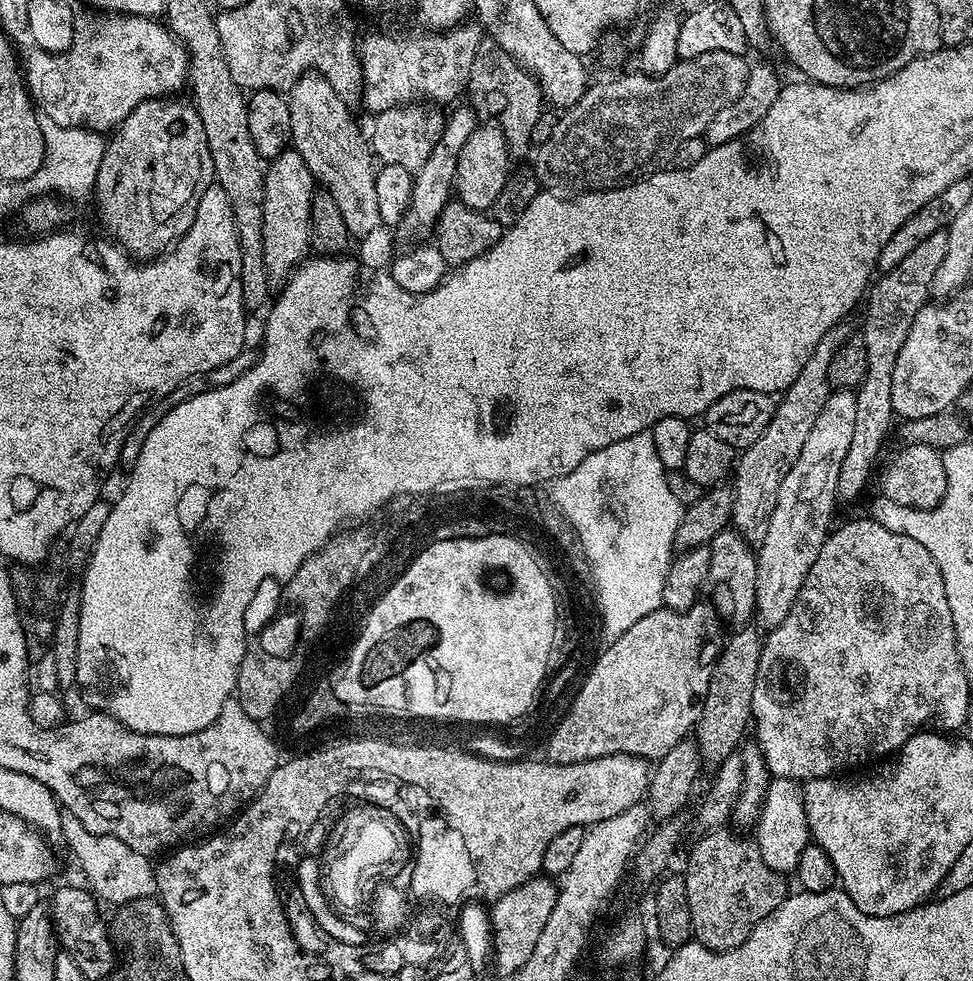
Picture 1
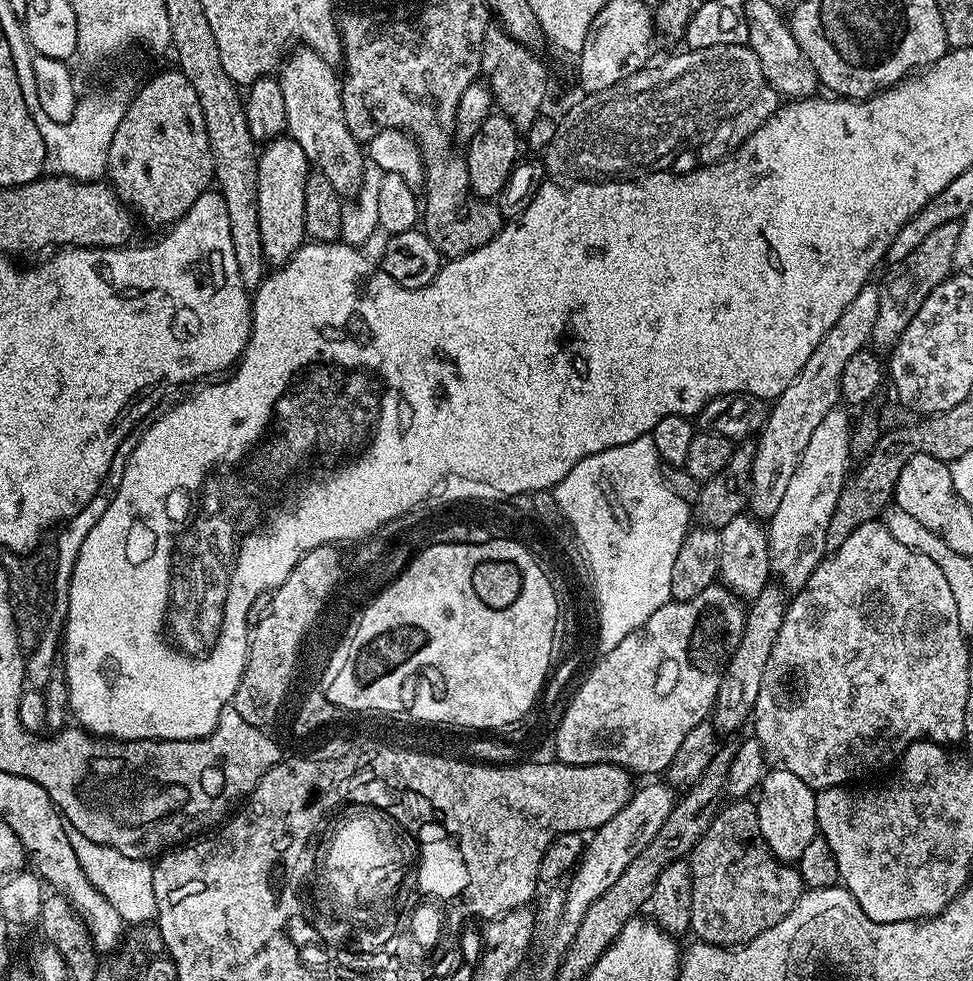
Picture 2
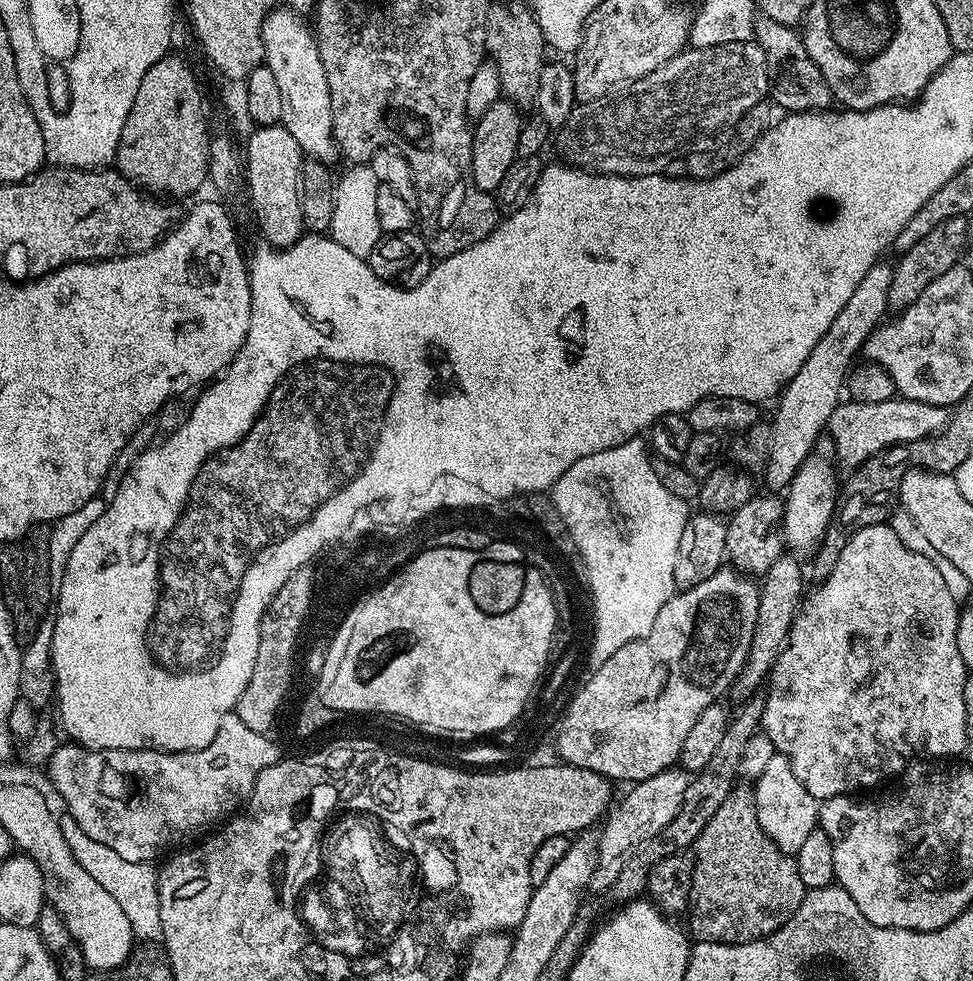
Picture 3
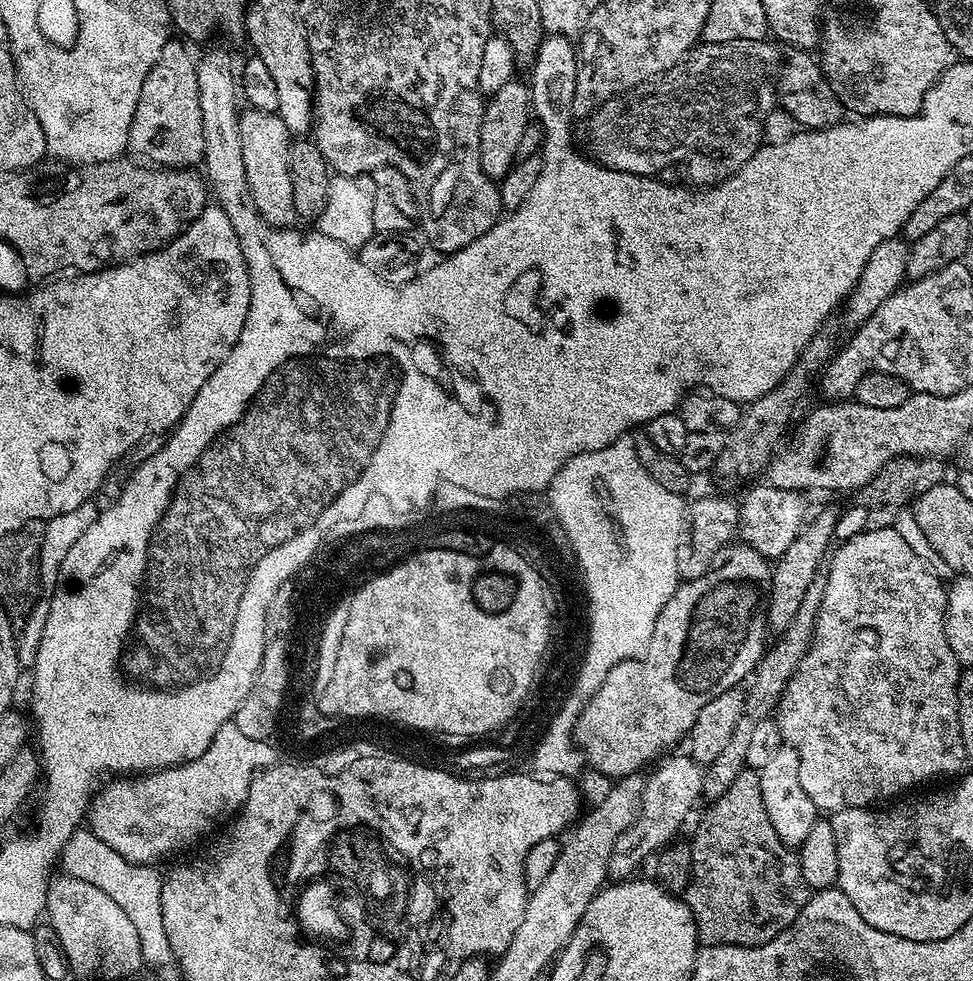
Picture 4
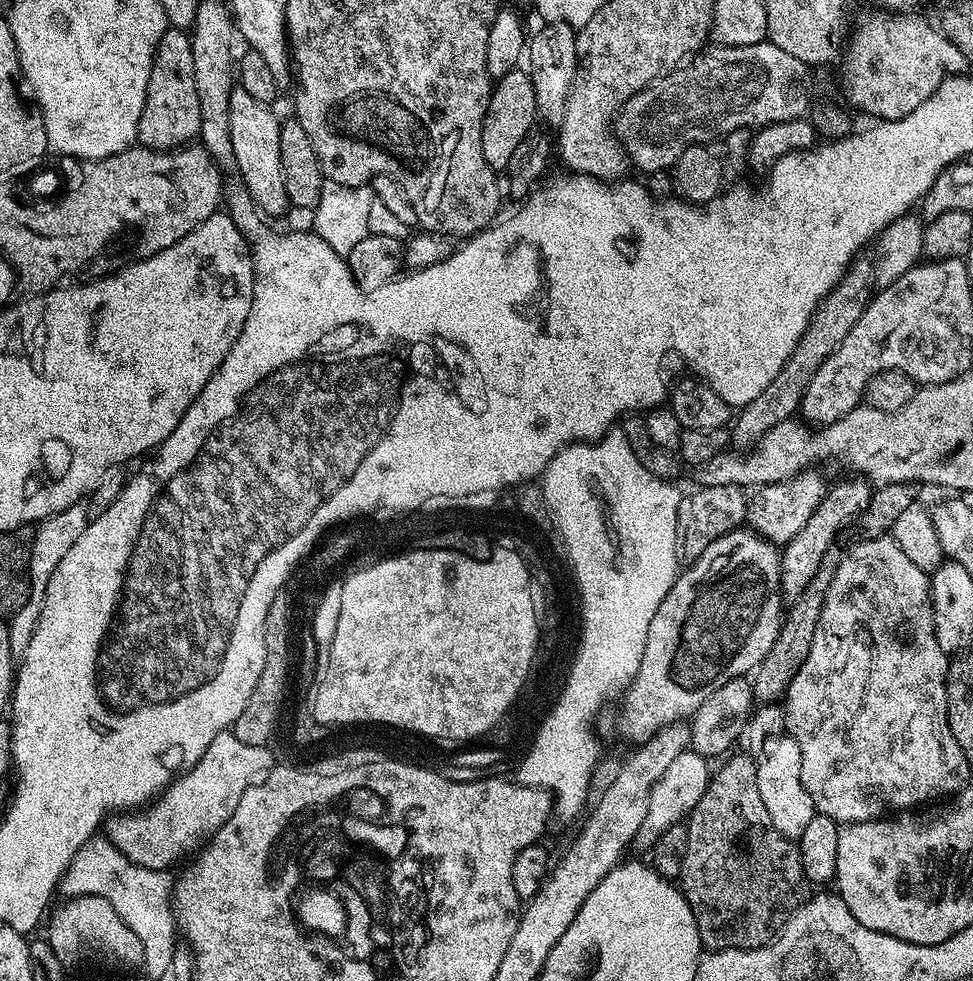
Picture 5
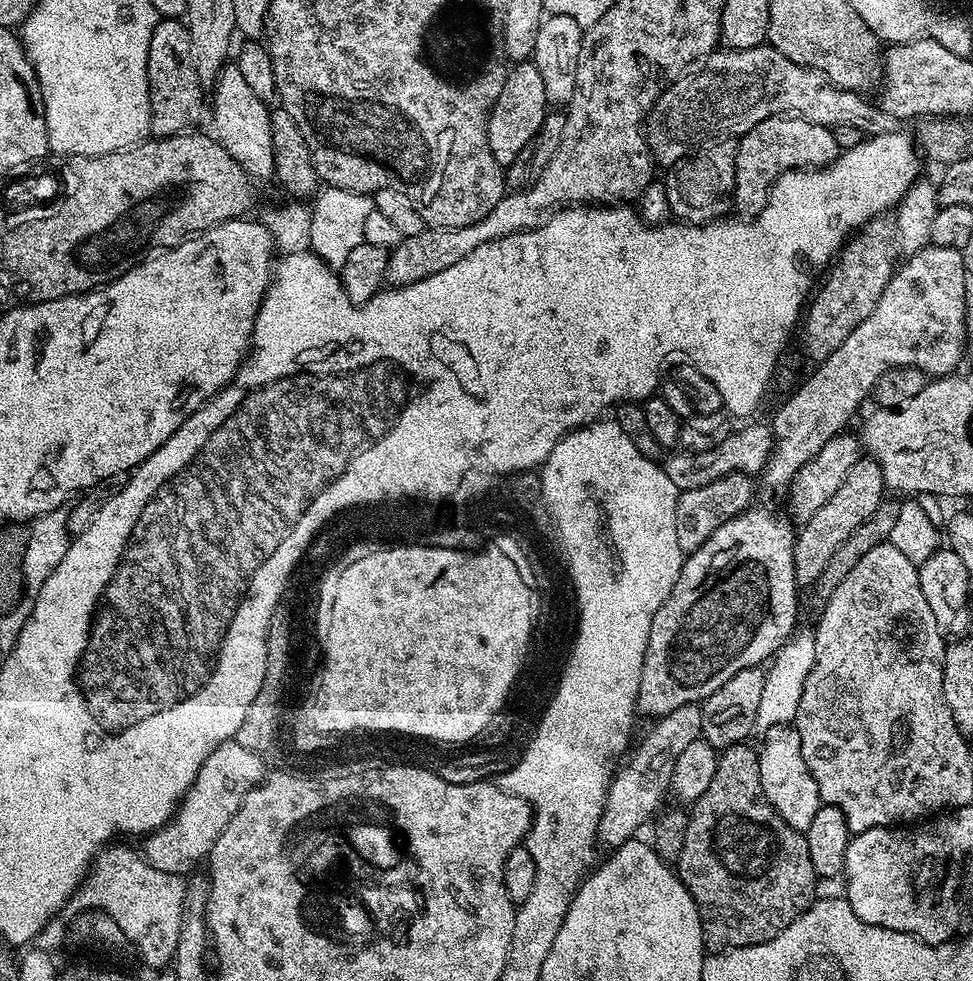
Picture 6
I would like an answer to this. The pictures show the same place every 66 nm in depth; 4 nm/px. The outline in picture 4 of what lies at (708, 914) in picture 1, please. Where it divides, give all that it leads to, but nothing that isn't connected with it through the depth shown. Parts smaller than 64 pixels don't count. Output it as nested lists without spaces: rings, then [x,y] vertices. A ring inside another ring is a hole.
[[[747,766],[727,787],[722,798],[707,805],[704,817],[690,837],[692,845],[692,877],[682,899],[692,911],[696,923],[696,935],[701,945],[733,944],[757,948],[774,939],[798,918],[802,906],[806,906],[810,889],[802,878],[800,857],[774,834],[770,818],[766,818],[766,806],[762,806],[762,786],[759,771]]]

